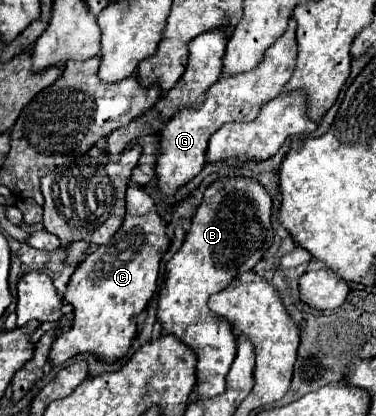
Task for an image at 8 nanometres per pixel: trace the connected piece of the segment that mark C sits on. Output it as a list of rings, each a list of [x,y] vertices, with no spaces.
[[[128,187],[126,217],[118,231],[120,233],[116,233],[106,245],[88,253],[70,277],[64,301],[74,307],[74,321],[72,329],[58,335],[52,343],[48,355],[52,365],[62,365],[80,353],[92,353],[104,363],[114,363],[132,347],[138,315],[156,291],[160,259],[170,241],[166,237],[166,227],[156,213],[154,201],[142,187]]]

